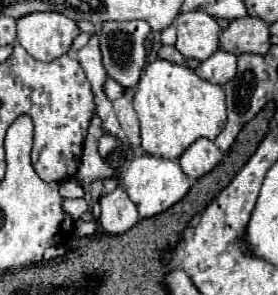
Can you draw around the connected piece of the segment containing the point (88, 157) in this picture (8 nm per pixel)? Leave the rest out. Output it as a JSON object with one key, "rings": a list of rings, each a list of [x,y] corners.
{"rings":[[[95,116],[91,120],[91,128],[89,134],[85,138],[85,146],[83,146],[83,156],[81,156],[81,166],[77,170],[77,178],[81,184],[89,184],[97,178],[117,178],[117,172],[99,156],[97,152],[97,140],[103,136],[101,134],[101,120]]]}

